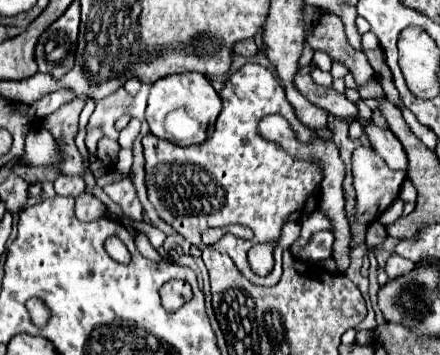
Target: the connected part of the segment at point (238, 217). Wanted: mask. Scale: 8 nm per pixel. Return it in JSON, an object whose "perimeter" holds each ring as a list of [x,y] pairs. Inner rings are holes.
{"perimeter":[[[245,64],[233,72],[221,90],[223,110],[215,124],[215,132],[205,144],[181,148],[159,140],[153,134],[143,138],[145,182],[147,194],[157,214],[175,228],[187,242],[205,248],[201,232],[207,228],[243,224],[249,226],[257,242],[277,240],[281,226],[297,214],[309,214],[317,208],[321,172],[311,162],[299,162],[279,150],[279,146],[263,140],[257,132],[257,122],[267,114],[281,114],[305,143],[313,137],[332,139],[329,128],[311,130],[297,118],[291,108],[285,88],[277,78],[259,64]]]}

